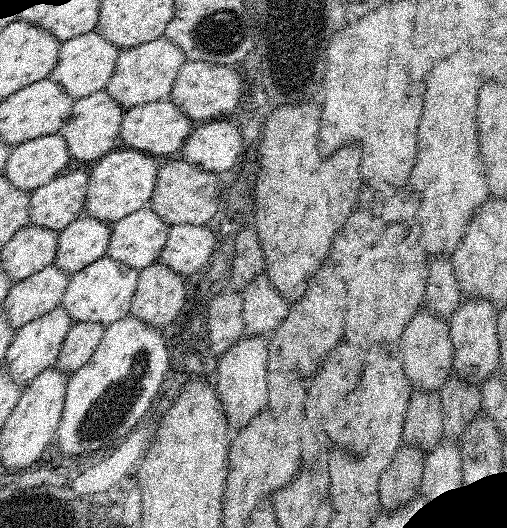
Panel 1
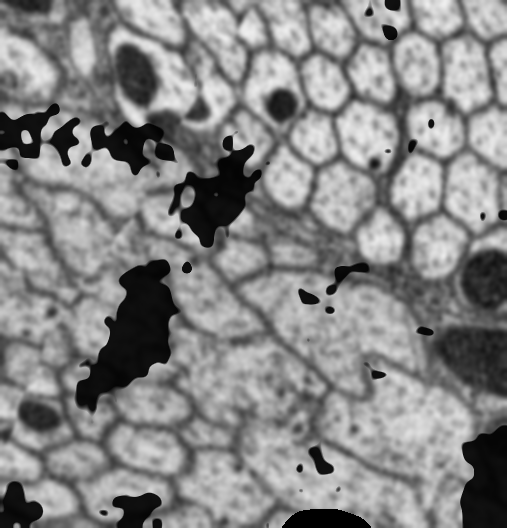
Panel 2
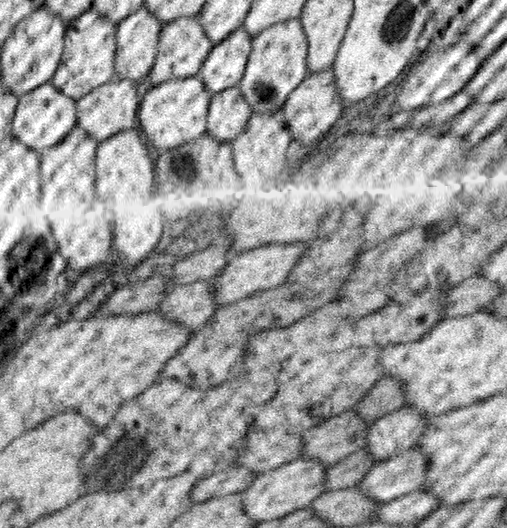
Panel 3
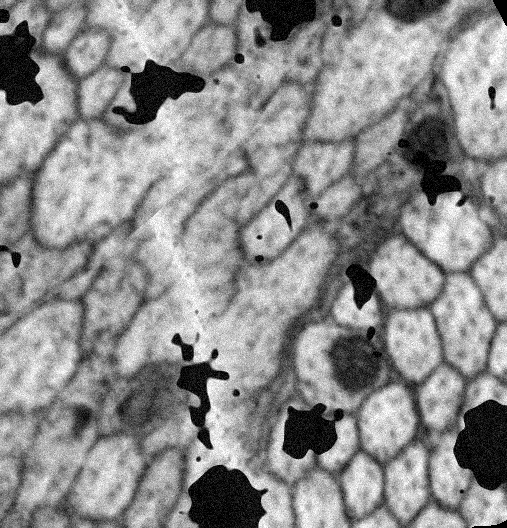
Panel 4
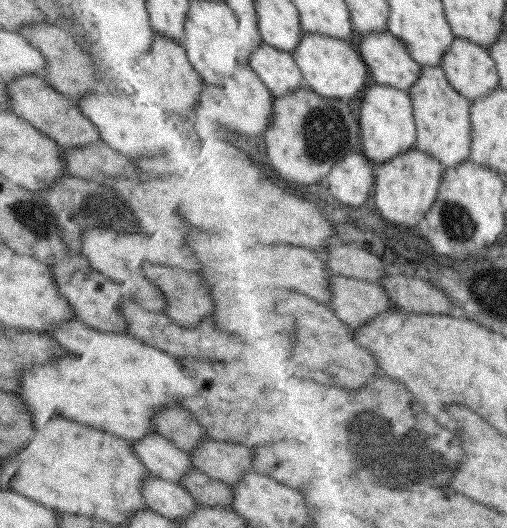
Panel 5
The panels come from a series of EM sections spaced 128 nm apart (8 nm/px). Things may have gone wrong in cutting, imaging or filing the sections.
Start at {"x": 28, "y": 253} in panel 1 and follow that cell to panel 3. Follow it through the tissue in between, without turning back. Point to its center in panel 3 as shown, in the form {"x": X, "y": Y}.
{"x": 224, "y": 9}

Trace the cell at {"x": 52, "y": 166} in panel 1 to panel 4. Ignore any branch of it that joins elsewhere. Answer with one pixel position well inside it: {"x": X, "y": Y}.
{"x": 451, "y": 470}

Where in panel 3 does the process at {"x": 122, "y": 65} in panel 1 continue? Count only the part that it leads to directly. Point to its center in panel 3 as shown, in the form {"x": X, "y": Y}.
{"x": 66, "y": 169}

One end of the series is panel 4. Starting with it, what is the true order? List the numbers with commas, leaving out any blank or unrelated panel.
4, 5, 3, 2, 1

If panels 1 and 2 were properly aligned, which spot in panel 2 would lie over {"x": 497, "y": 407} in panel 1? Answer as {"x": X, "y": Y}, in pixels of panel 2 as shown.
{"x": 51, "y": 440}

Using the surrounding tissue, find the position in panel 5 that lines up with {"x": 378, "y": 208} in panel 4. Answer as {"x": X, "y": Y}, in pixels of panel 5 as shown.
{"x": 413, "y": 246}

